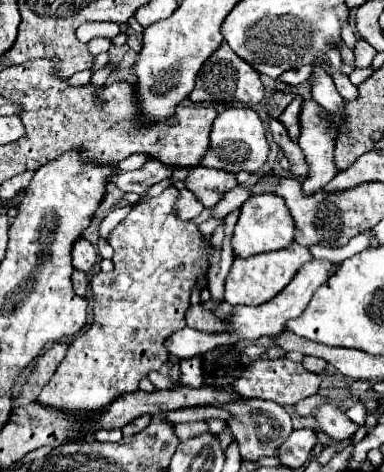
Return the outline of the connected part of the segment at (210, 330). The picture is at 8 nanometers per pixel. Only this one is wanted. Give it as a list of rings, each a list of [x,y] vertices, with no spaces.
[[[194,305],[186,311],[186,325],[188,327],[194,327],[196,331],[202,331],[202,333],[208,333],[208,335],[214,335],[214,333],[226,333],[228,331],[228,323],[218,319],[212,311],[204,309],[202,305]]]

